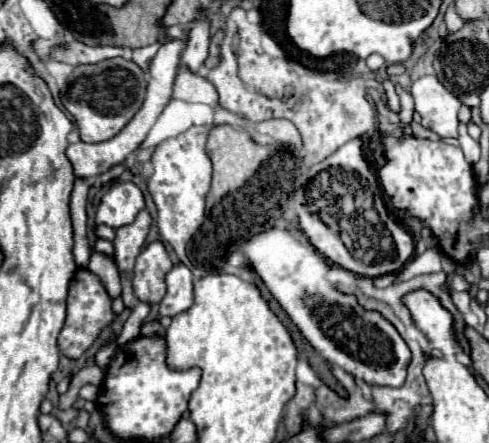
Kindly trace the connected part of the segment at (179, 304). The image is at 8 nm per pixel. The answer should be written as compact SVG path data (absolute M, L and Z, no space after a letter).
M177 263L165 277L167 293L163 301L159 303L159 315L157 317L173 317L177 313L187 311L193 305L193 273L183 265Z

